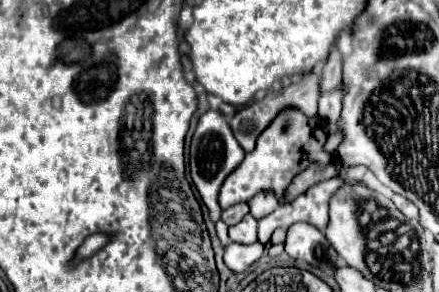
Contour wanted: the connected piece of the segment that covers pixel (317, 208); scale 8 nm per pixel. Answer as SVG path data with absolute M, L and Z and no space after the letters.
M333 176L317 182L307 192L299 194L291 204L279 206L273 214L259 220L259 242L267 244L275 228L289 228L295 222L309 222L321 232L329 224L329 200L341 188L343 178Z

